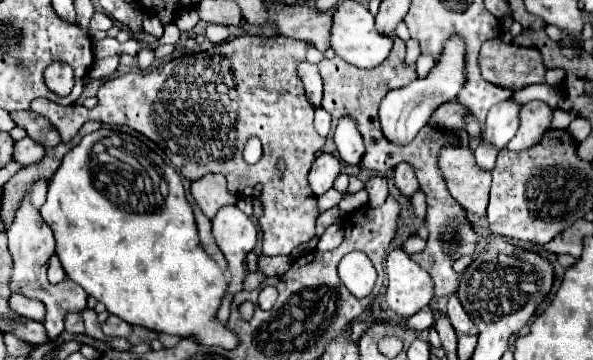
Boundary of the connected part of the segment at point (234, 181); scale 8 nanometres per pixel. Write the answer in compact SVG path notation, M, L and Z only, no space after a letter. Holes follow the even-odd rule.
M239 36L223 44L217 44L207 52L173 58L149 72L125 72L123 76L109 78L101 84L97 92L99 102L91 110L79 104L61 106L51 100L35 100L31 104L31 110L45 116L61 132L63 142L69 142L77 134L77 130L89 120L101 124L113 124L113 126L119 124L129 126L145 134L149 140L153 140L167 154L171 164L177 168L177 172L183 174L187 180L193 182L209 172L219 172L227 178L227 188L237 198L243 196L243 186L261 184L259 198L263 202L264 210L263 216L259 218L259 224L263 230L263 254L267 256L291 254L295 246L315 236L317 206L315 206L315 194L307 184L307 172L315 156L325 144L325 138L319 136L317 130L313 128L315 110L305 96L301 78L297 76L297 64L305 60L305 54L311 46L313 46L311 42L297 42L285 36L275 36L275 38ZM203 62L235 62L235 64L231 68L233 72L225 72L219 68L213 70L211 66L201 66ZM237 62L247 62L247 70L239 70ZM253 136L261 140L263 156L257 164L247 164L243 160L243 148L247 140ZM279 162L285 162L285 170L277 168Z

